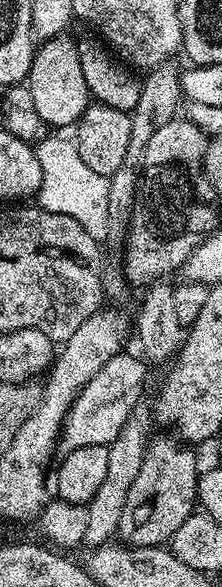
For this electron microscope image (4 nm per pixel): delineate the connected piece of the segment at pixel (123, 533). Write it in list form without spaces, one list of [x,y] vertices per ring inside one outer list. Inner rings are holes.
[[[170,434],[148,442],[141,473],[125,497],[125,513],[121,513],[118,538],[129,547],[158,547],[166,544],[185,525],[197,507],[199,459],[190,446]]]

